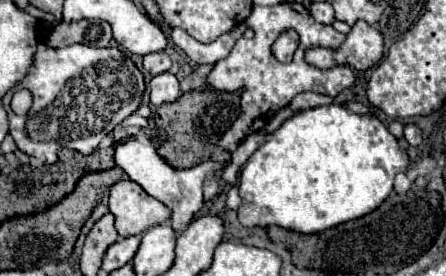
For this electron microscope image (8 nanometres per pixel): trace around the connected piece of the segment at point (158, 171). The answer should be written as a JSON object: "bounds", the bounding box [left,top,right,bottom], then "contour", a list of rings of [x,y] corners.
{"bounds":[115,135,231,233],"contour":[[[139,135],[137,139],[127,139],[121,145],[115,145],[115,163],[117,167],[121,167],[133,181],[137,181],[151,197],[157,197],[161,203],[165,203],[173,215],[171,215],[171,227],[181,233],[191,219],[201,211],[203,207],[203,181],[207,177],[217,175],[231,159],[231,153],[225,149],[219,149],[217,153],[213,153],[213,157],[209,161],[203,161],[195,167],[189,169],[177,169],[173,165],[169,165],[157,151],[155,143],[147,137],[147,135]]]}

